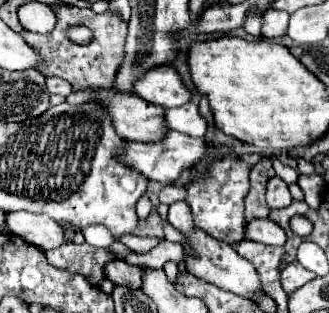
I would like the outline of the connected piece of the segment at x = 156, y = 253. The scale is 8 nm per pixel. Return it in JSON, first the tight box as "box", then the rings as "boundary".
{"box":[110,240,185,269],"boundary":[[[164,240],[146,254],[131,252],[121,242],[114,242],[110,249],[116,254],[118,259],[124,260],[136,266],[146,266],[152,269],[161,269],[167,261],[176,263],[184,262],[185,254],[183,247],[178,243]]]}

